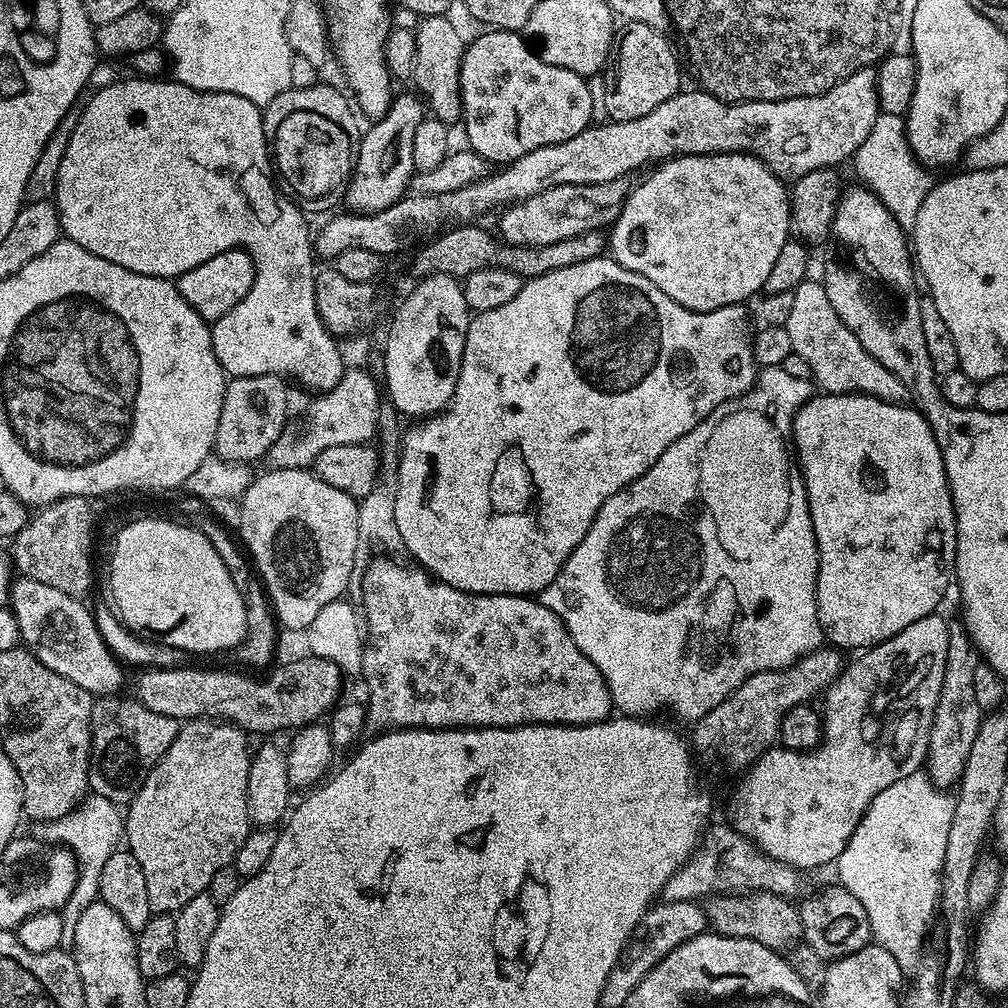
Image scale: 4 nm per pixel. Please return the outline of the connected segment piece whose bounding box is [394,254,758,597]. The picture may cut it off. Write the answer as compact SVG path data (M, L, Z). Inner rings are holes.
M601 254L586 262L578 262L574 266L562 266L558 270L550 270L541 276L525 279L522 290L518 290L518 295L512 301L506 302L494 310L475 313L469 319L468 331L464 334L464 353L456 383L456 395L450 407L437 415L421 419L417 423L420 425L410 429L408 433L405 431L399 446L398 490L397 502L394 503L394 520L397 522L398 534L403 536L403 543L408 546L416 544L415 563L425 572L435 576L437 580L463 592L478 592L482 596L527 597L543 592L546 586L550 586L550 582L554 582L558 570L564 568L566 558L570 558L570 554L578 546L578 542L582 542L582 538L586 538L586 534L590 530L598 510L606 502L606 498L618 494L618 490L622 490L628 484L633 484L642 474L646 474L646 470L650 470L650 466L654 466L654 462L658 462L658 458L662 458L666 446L678 442L678 438L682 438L682 434L690 434L690 430L694 430L694 426L698 426L698 422L702 422L718 406L722 406L728 400L738 398L744 392L752 389L752 383L756 381L758 375L758 367L752 349L754 328L748 325L750 312L749 309L748 312L746 309L744 304L731 304L730 306L722 306L718 310L695 312L686 306L678 306L678 302L674 302L674 298L666 298L666 294L662 294L662 290L658 290L658 286L654 286L654 282L650 282L650 278L642 278L642 274L634 274L634 270L626 270L618 261Z

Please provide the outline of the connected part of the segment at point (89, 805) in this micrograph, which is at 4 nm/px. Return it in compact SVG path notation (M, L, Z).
M89 794L81 800L80 807L74 809L69 816L63 816L57 820L45 820L35 825L37 837L43 838L53 846L67 848L75 856L78 865L74 890L70 898L66 898L62 909L64 925L61 949L74 949L74 930L78 918L82 918L86 906L100 899L102 866L106 866L106 858L110 858L110 854L114 854L121 847L124 840L124 817L125 813L121 805L110 802L110 798Z

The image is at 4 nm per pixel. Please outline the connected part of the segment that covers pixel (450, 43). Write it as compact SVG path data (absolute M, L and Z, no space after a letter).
M447 15L425 16L416 28L416 49L412 52L412 80L416 83L415 91L423 98L426 108L435 119L449 126L455 125L462 116L462 94L460 93L460 71L466 40L460 37L460 32L448 21Z

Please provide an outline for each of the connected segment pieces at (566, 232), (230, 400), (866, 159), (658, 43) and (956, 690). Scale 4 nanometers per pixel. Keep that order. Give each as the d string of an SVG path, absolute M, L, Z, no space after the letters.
M623 178L597 184L550 186L550 190L542 190L542 194L534 194L530 198L509 204L499 213L499 239L519 248L545 248L551 244L572 240L575 236L607 229L615 224L624 199L628 197L630 184L627 183L629 181Z
M237 376L224 386L222 414L218 418L215 455L230 463L251 465L264 459L271 446L289 427L288 388L282 376Z
M881 112L874 126L870 126L870 134L866 134L866 142L858 146L854 165L860 175L859 183L880 199L882 206L890 210L901 228L910 230L918 218L918 206L922 206L926 194L933 186L934 176L912 152L908 135L904 133L904 122L904 116Z
M630 21L619 29L618 41L614 48L616 80L605 79L606 114L608 120L630 122L650 114L654 106L666 102L666 98L681 91L680 64L665 33L651 29L644 22Z
M951 619L948 623L949 641L946 650L946 669L943 674L942 690L935 708L931 736L928 739L926 770L931 780L943 788L953 787L960 779L969 757L970 745L978 732L984 714L975 698L974 675L981 656L966 631L963 621Z

